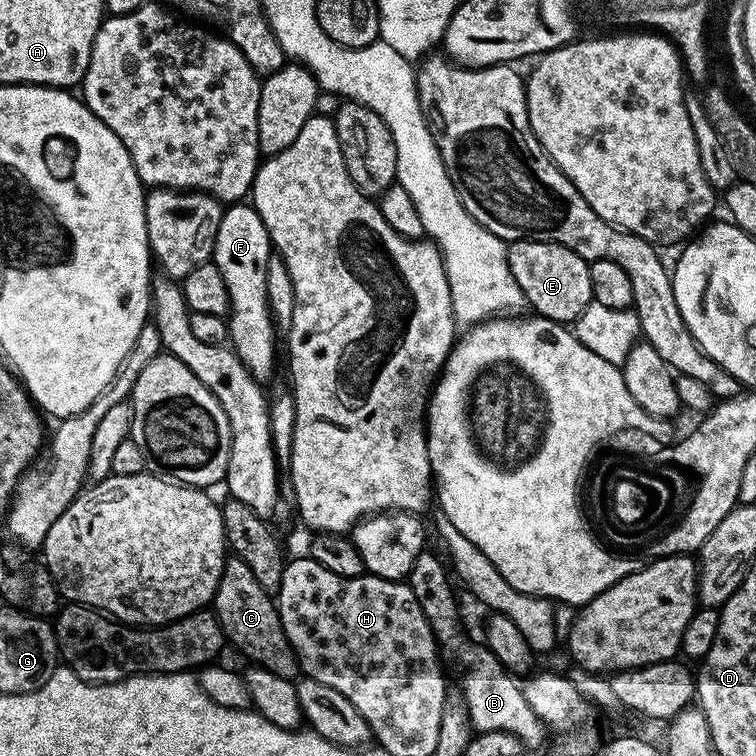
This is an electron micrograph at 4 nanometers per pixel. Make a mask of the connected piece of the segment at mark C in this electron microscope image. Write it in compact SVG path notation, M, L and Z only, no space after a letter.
M229 555L225 559L220 585L214 597L214 611L227 643L231 647L233 644L242 655L249 656L255 667L265 668L290 681L295 681L301 675L296 651L282 630L275 599L269 592L262 590L262 586L258 586L258 578L254 578L250 566L246 566L242 558Z

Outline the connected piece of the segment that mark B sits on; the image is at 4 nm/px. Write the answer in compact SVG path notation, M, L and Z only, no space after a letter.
M425 550L414 558L414 566L406 578L410 590L414 590L414 598L418 598L418 606L422 606L422 614L426 614L426 622L430 622L430 630L436 635L437 645L445 653L456 659L460 667L460 676L464 681L458 685L466 706L468 719L477 733L482 732L512 732L524 741L525 749L540 748L544 744L546 727L542 718L534 714L517 677L502 666L498 658L483 642L468 640L464 628L460 625L460 604L456 601L456 592L452 589L453 577L450 568L444 565L431 550Z

